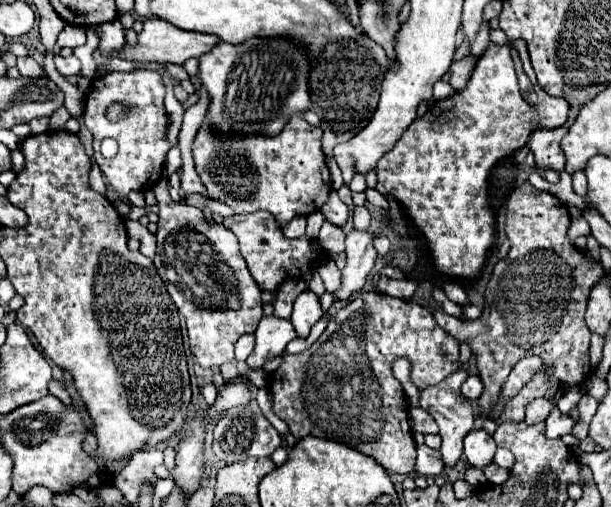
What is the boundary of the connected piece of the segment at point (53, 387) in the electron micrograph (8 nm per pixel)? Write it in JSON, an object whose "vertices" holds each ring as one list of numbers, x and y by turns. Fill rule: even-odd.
{"vertices":[[52,378,48,384,48,388,49,393,59,398,66,406,69,407,72,404,71,397,66,391,66,388,63,383]]}

